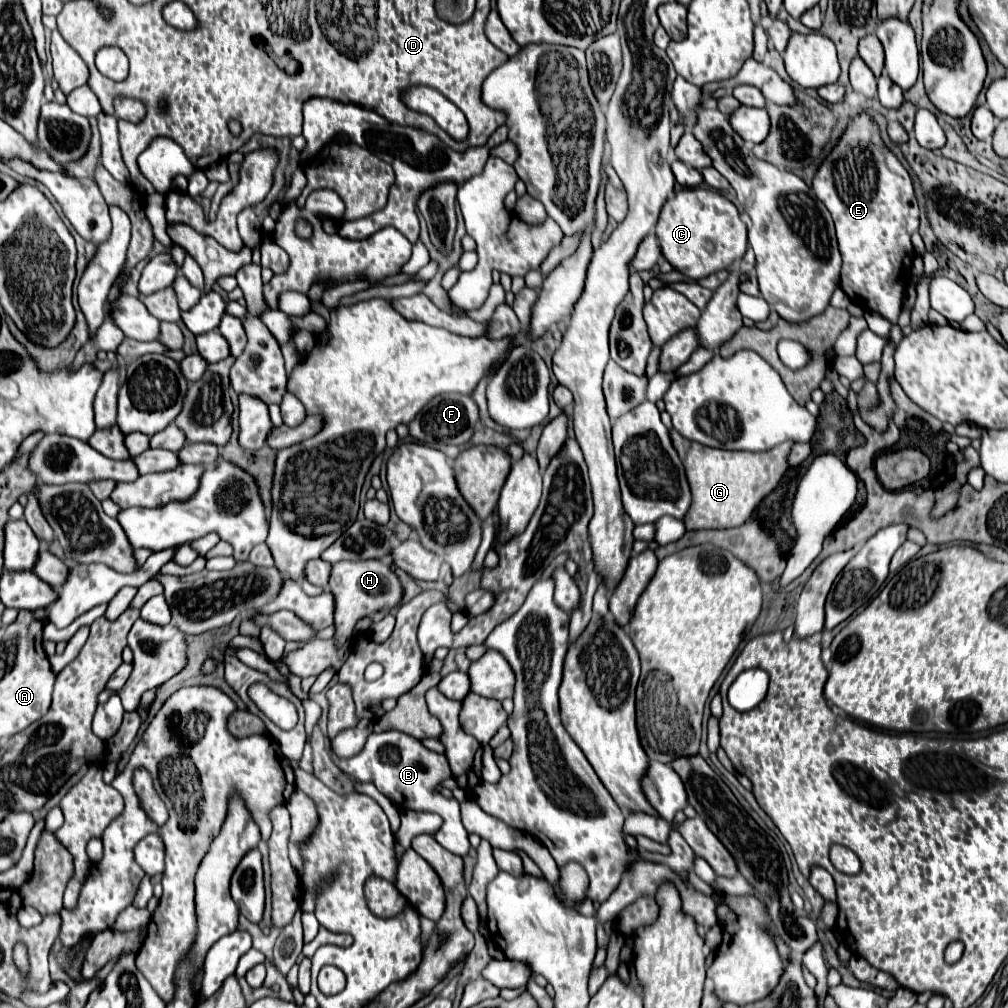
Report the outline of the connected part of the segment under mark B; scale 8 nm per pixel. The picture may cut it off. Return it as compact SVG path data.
M384 732L368 736L368 746L352 758L352 766L338 762L338 768L348 774L356 782L370 782L374 784L384 796L392 798L396 806L410 808L410 810L426 810L442 816L442 828L434 834L434 838L444 846L448 852L456 856L466 856L470 850L468 832L460 822L460 806L455 798L444 798L436 792L438 784L450 778L450 768L446 766L446 758L442 754L426 750L416 738L410 738L402 732Z

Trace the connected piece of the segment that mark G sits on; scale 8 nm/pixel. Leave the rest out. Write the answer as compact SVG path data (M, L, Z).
M670 430L670 440L684 464L692 492L692 504L686 518L682 520L686 530L734 528L744 524L760 500L768 496L782 480L784 472L788 470L786 454L792 446L792 442L784 442L768 452L726 452L690 442L676 430Z

